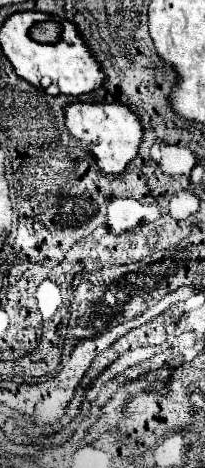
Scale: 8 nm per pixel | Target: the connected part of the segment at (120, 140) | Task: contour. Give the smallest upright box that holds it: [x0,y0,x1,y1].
[64,103,142,173]

